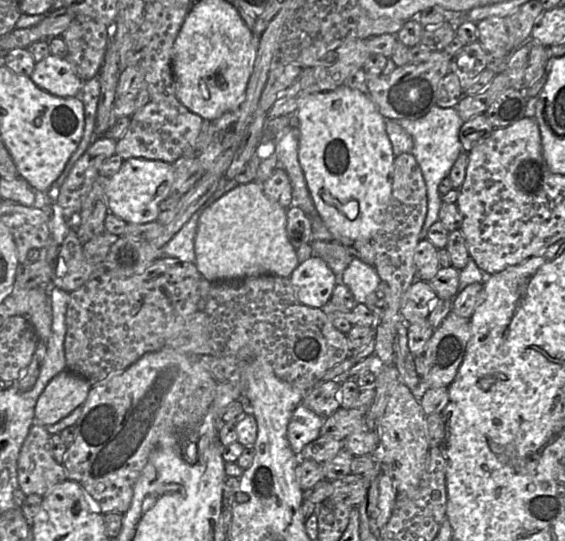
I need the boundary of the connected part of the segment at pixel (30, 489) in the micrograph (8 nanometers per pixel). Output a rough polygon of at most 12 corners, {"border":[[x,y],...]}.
{"border":[[33,423],[17,461],[18,488],[44,496],[66,479],[49,451],[50,434]]}

